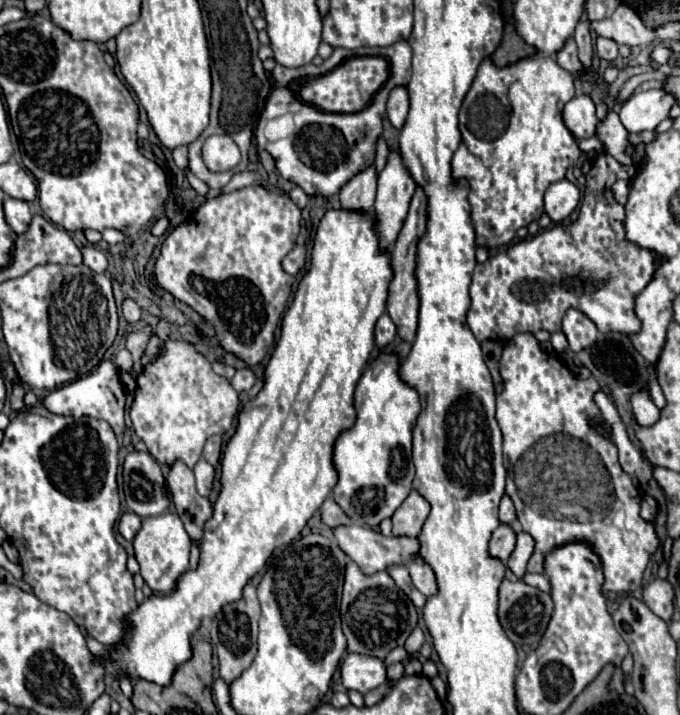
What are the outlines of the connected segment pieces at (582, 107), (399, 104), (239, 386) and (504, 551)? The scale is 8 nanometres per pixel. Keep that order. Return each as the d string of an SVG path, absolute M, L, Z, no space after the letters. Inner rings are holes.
M582 94L582 96L574 96L562 112L564 124L566 128L574 134L574 138L590 138L594 136L598 118L596 118L596 108L590 96Z
M396 86L390 92L386 114L388 114L388 120L392 122L392 126L402 128L402 124L408 116L408 90L406 90L406 86Z
M242 368L234 374L234 378L230 382L234 382L234 390L238 390L238 392L250 390L252 384L254 384L254 374L248 368Z
M498 526L490 538L490 544L488 544L488 554L492 558L498 558L502 562L508 560L508 556L514 552L514 546L516 546L516 534L514 534L514 528L510 526Z

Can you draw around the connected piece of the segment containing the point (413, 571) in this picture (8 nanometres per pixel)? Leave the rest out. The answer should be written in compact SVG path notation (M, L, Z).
M414 560L408 564L408 572L412 576L414 586L428 598L436 594L436 574L432 572L432 568L420 560Z

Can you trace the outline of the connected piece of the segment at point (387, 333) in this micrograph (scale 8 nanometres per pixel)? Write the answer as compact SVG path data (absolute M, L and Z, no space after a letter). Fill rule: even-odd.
M384 314L384 316L378 320L374 334L376 334L376 344L378 344L380 348L384 348L388 342L392 342L392 340L396 338L396 326L394 326L394 322L390 320L388 314Z

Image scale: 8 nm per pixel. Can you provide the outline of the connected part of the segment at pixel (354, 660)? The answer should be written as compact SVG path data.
M348 654L340 666L340 672L344 688L356 690L360 694L366 694L386 682L384 662L362 654Z

